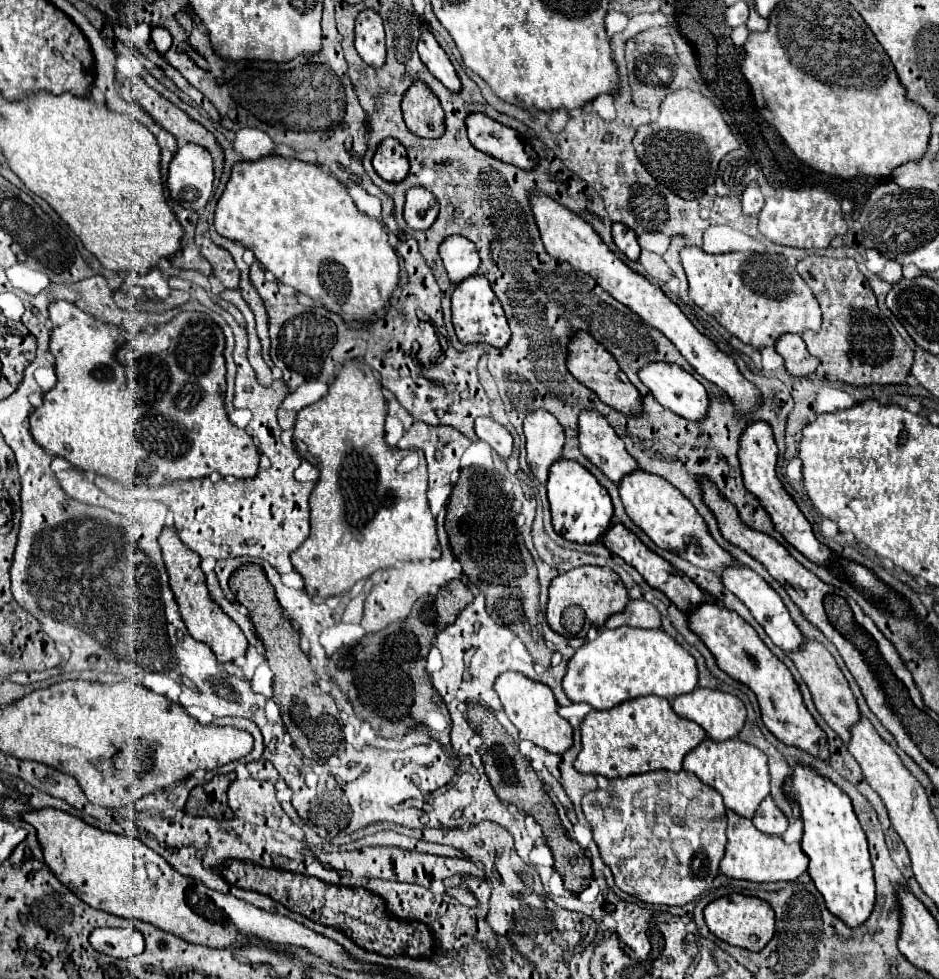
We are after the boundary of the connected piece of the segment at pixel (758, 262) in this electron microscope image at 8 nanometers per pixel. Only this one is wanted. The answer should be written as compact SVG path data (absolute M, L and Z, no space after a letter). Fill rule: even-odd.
M687 246L681 252L681 264L689 280L691 300L709 316L713 316L729 334L757 350L775 346L781 334L803 334L805 330L815 332L821 328L821 308L813 292L779 254L705 254L697 246ZM781 280L785 280L789 288L785 286L785 290L777 290Z

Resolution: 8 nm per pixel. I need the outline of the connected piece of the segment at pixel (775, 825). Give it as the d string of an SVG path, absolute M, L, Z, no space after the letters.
M767 796L761 806L757 808L757 814L753 816L753 826L769 836L783 836L783 832L787 830L787 818L781 810L777 810L775 802L771 796Z

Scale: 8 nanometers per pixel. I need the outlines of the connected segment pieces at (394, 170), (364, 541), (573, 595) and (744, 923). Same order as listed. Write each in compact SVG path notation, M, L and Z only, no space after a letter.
M385 138L379 144L373 156L373 168L381 178L389 182L399 182L407 176L409 172L407 152L401 146L401 142L397 142L397 138Z
M349 360L343 364L341 372L337 374L337 378L333 380L333 384L329 386L329 392L325 398L321 398L319 402L303 408L299 414L297 414L297 420L295 420L295 432L293 432L293 442L295 442L295 450L297 454L311 462L313 466L319 468L321 476L319 476L319 482L315 484L313 492L311 492L311 498L309 498L309 506L311 506L311 534L309 538L291 554L291 564L293 568L303 576L305 580L305 590L309 596L319 596L319 598L329 598L329 596L341 596L345 592L349 592L353 588L355 582L359 580L365 580L369 578L375 570L383 570L383 568L391 568L397 560L403 560L403 562L409 562L409 560L425 560L425 558L433 558L437 560L441 556L441 546L439 546L439 540L437 540L437 528L435 528L435 518L429 510L429 504L427 504L427 466L425 466L425 456L421 456L421 464L409 472L409 474L397 474L397 464L403 460L403 456L407 456L405 450L399 450L399 448L389 448L387 442L385 442L385 432L383 432L383 422L385 422L385 416L387 416L387 402L381 394L381 384L377 382L377 378L373 376L371 368L363 362L363 360Z
M579 566L573 568L569 572L565 572L563 576L559 574L557 578L553 578L551 586L549 586L549 604L547 604L547 624L561 636L565 636L565 628L561 626L561 612L571 606L577 604L585 610L587 614L587 622L591 628L595 630L603 630L603 624L609 616L625 610L629 602L629 594L627 588L623 586L621 578L611 570L611 568L599 568L599 566Z
M731 894L731 896L721 896L717 900L713 900L711 904L707 904L705 908L705 924L709 926L709 930L723 942L751 950L751 952L759 952L765 948L765 944L773 938L775 934L775 914L773 908L759 900L759 898L751 898L751 896L743 896L743 894Z

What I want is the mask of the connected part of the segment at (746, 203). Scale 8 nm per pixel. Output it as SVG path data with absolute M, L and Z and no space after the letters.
M751 184L751 186L743 192L741 202L743 202L743 214L755 216L755 214L761 212L761 206L763 206L765 200L763 200L763 194L761 194L759 186L757 186L757 184Z

